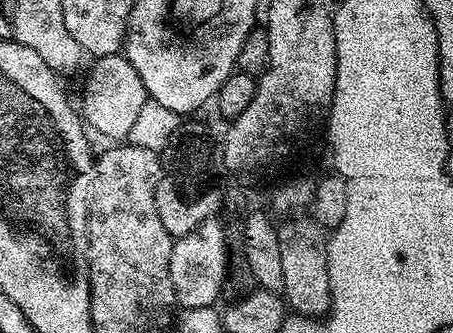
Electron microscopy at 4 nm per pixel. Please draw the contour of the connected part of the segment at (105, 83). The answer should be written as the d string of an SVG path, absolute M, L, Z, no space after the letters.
M121 53L98 57L92 64L89 78L85 81L85 94L81 97L81 105L79 101L79 112L84 124L101 137L128 138L131 127L135 127L139 111L143 111L145 102L149 100L149 93L143 87L143 81L139 79L135 67L131 67L129 60Z

